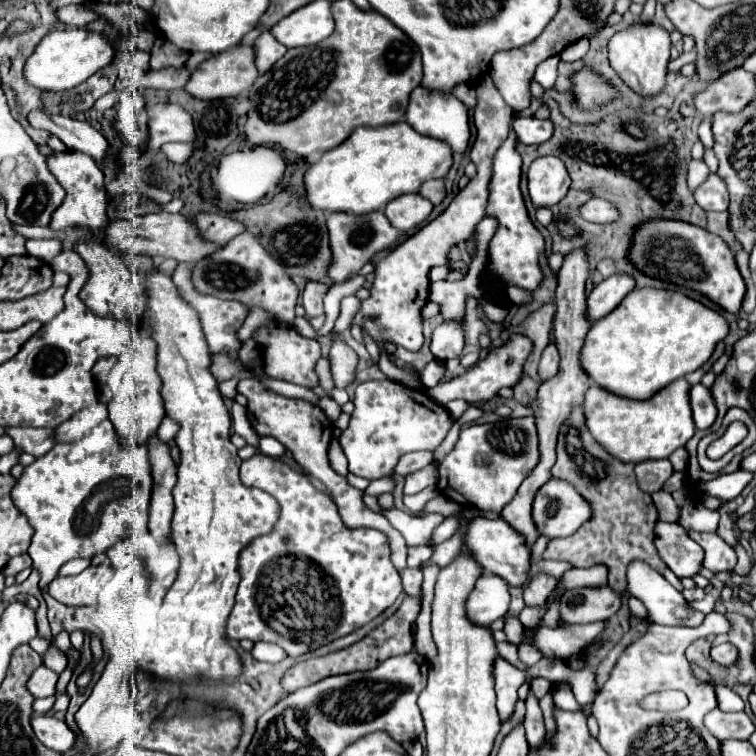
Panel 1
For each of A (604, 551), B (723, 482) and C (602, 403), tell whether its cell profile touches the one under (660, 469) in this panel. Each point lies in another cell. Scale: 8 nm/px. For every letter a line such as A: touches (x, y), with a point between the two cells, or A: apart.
A: touches (637, 481)
B: apart
C: touches (651, 459)

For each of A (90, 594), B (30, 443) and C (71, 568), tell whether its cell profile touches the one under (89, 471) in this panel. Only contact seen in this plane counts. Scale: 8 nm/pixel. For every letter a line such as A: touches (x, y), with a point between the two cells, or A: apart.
A: touches (50, 581)
B: touches (46, 453)
C: touches (71, 560)

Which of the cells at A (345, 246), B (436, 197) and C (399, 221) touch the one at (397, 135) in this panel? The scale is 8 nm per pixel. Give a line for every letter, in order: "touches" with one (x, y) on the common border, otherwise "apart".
A: touches (354, 213)
B: touches (427, 180)
C: touches (399, 196)

